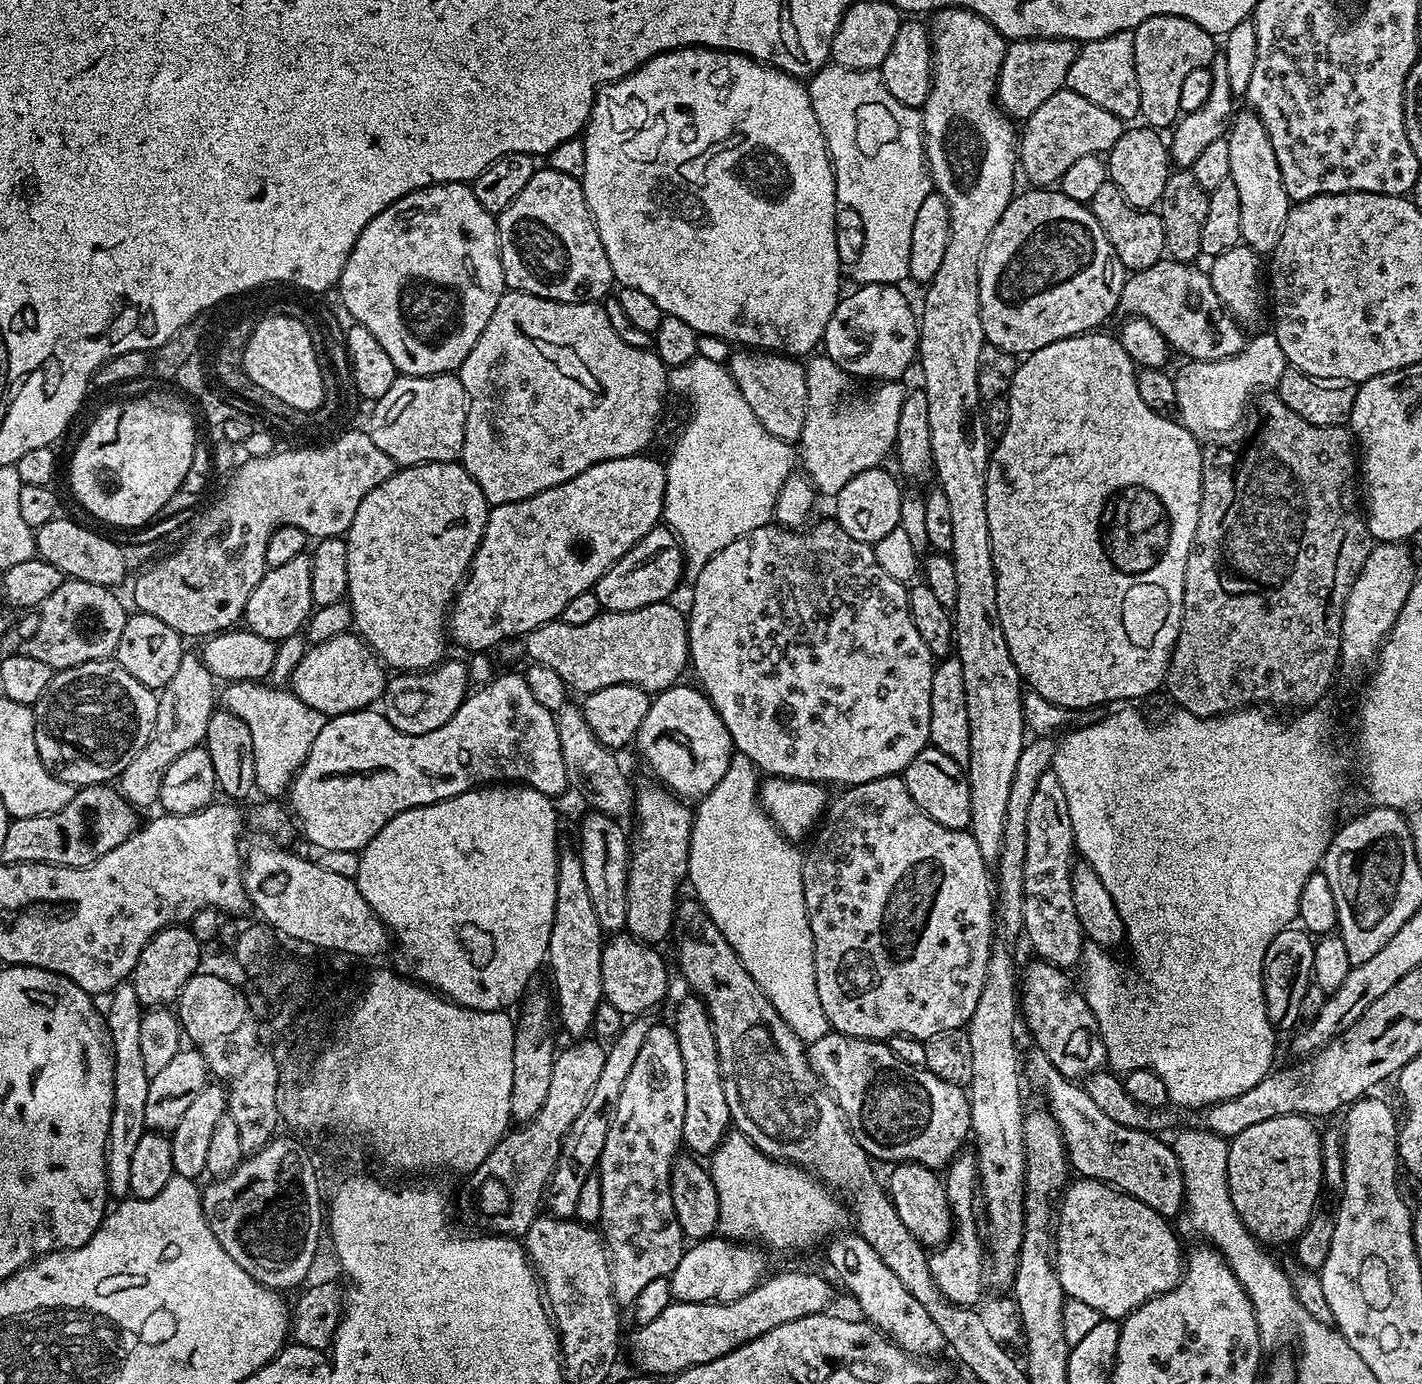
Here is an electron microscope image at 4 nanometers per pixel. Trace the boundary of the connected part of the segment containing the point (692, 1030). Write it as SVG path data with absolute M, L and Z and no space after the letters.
M688 994L677 1006L674 1031L678 1038L678 1050L682 1054L682 1070L686 1082L686 1114L682 1122L682 1144L691 1155L708 1158L715 1152L717 1144L725 1135L732 1115L726 1106L726 1094L722 1090L712 1023L708 1018L708 1011L704 1008L704 1001L699 996Z

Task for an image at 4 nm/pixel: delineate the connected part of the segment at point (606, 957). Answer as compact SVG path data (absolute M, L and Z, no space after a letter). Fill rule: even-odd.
M612 934L604 941L602 950L602 990L604 999L620 1011L625 1018L635 1018L651 1013L655 1004L664 1000L668 992L668 968L650 944L627 934Z

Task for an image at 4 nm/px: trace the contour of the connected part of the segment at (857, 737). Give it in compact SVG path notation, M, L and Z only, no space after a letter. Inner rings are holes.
M828 518L821 524L814 524L797 530L769 522L750 530L725 549L718 550L706 562L691 585L692 613L689 611L686 616L690 668L696 671L700 679L699 687L718 710L722 722L726 722L733 749L739 755L750 758L750 762L761 773L785 776L788 780L814 780L825 786L865 784L903 773L913 758L929 747L930 682L934 657L926 642L922 642L918 630L914 630L914 622L910 622L908 588L901 581L890 578L890 574L878 566L875 547L858 542L858 538L850 538L850 534L846 534L846 530L842 530L835 519Z

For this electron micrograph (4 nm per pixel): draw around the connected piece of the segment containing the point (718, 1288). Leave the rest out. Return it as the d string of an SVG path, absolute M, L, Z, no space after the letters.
M709 1238L685 1247L670 1277L671 1299L682 1304L729 1304L742 1298L765 1275L761 1249L752 1247L756 1246L727 1238Z

